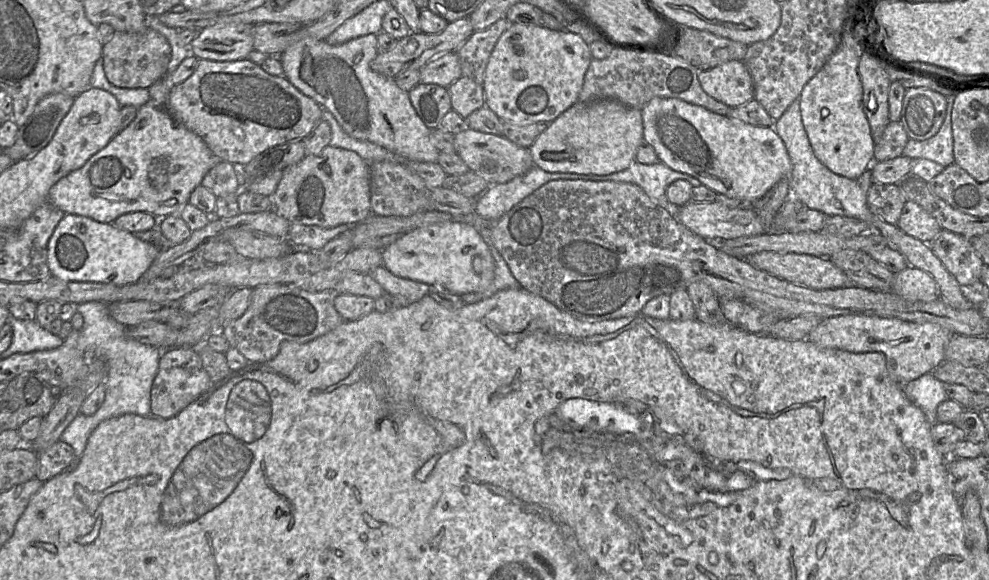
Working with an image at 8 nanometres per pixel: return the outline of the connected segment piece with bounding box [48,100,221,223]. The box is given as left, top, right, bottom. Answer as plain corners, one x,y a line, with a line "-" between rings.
149,100
148,103
139,108
136,118
126,128
120,131
106,147
94,154
81,168
70,172
68,175
57,181
49,190
48,201
62,210
65,214
86,216
101,223
113,223
119,216
136,211
150,213
156,218
169,215
180,216
184,207
189,203
192,191
197,186
202,185
204,176
219,161
221,160
212,153
200,136
176,121
164,107
154,105

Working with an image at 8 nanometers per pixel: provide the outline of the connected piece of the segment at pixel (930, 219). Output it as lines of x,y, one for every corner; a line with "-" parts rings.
906,201
897,226
907,235
927,244
942,230
937,220
914,201

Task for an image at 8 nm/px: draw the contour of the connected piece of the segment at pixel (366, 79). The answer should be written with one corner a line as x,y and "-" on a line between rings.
368,34
339,45
304,38
289,45
278,58
286,79
301,93
332,113
341,128
351,137
372,142
411,161
437,162
440,151
432,144
431,130
416,113
408,92
400,89
394,78
371,69
370,64
378,53
377,35

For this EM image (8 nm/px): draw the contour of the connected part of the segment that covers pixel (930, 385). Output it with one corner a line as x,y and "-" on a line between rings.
931,372
902,385
905,395
924,413
930,424
937,423
936,409
948,399
944,382
935,378

